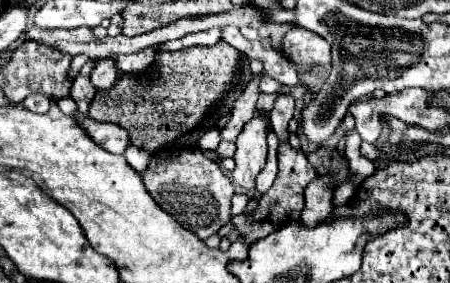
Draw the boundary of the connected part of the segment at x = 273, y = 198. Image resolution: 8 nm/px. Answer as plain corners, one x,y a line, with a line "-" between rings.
279,141
277,165
279,165
277,179
275,179
273,187
259,197
259,207
257,207
251,215
243,213
243,215
233,217
233,225
237,227
237,233
243,235
247,243
255,243
257,239
265,237
269,231
275,231
275,229
279,229
281,225
285,225
289,211
293,211
293,209
295,209
295,211
303,211
303,203
305,203
305,201
303,201
303,191
305,191
305,187
317,177
317,171
309,165
307,157
305,157
301,151
293,149
293,147
289,145
289,141

